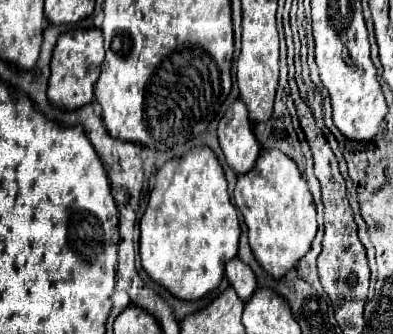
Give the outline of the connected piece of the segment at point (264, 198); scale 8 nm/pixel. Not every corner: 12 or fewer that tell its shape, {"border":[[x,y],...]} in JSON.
{"border":[[264,149],[234,203],[256,261],[284,277],[318,231],[306,177]]}

